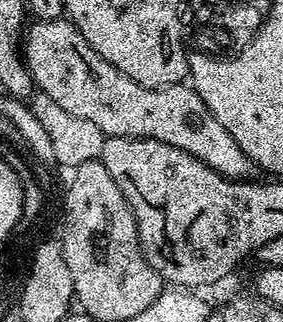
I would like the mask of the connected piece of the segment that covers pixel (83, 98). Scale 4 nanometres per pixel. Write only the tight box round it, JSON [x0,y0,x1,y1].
[22,18,257,181]

